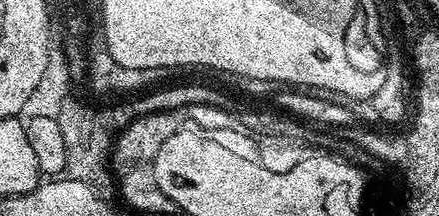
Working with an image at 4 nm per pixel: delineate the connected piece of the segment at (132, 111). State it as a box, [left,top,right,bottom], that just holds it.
[59,88,197,197]

